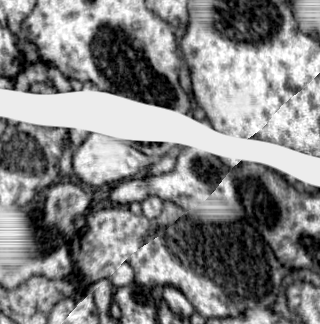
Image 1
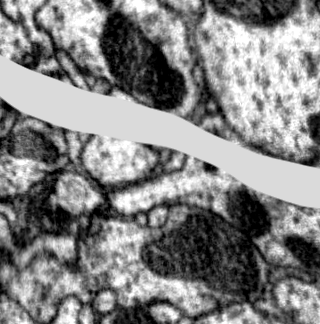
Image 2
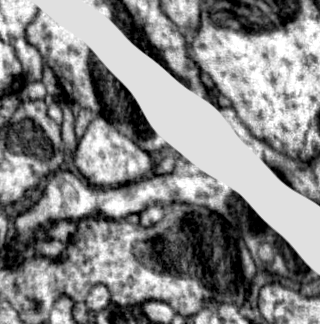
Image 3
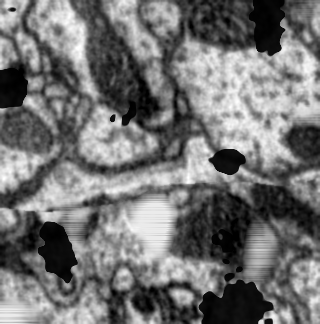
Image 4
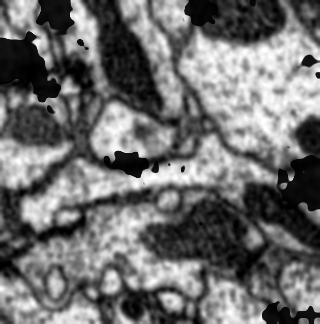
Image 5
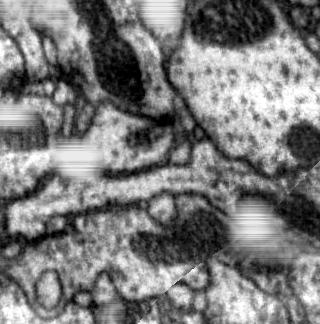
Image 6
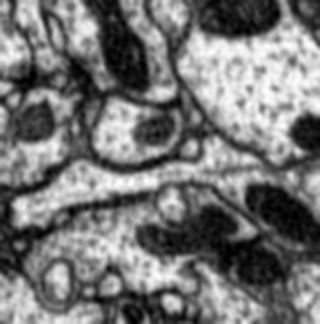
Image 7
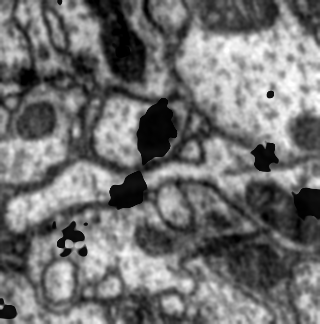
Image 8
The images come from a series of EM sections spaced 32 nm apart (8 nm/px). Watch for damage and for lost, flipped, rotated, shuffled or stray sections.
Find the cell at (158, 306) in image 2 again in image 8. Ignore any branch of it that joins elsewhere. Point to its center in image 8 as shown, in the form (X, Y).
(173, 305)

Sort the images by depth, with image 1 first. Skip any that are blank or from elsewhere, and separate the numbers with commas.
1, 2, 3, 4, 5, 6, 7, 8

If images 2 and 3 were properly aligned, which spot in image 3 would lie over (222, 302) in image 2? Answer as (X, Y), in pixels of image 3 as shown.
(214, 306)

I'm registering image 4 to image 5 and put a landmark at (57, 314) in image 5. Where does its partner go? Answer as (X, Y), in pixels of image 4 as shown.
(69, 311)

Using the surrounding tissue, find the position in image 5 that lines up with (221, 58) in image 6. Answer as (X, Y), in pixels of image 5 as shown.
(229, 51)

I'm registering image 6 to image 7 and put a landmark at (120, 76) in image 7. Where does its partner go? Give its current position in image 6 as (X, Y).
(112, 83)

